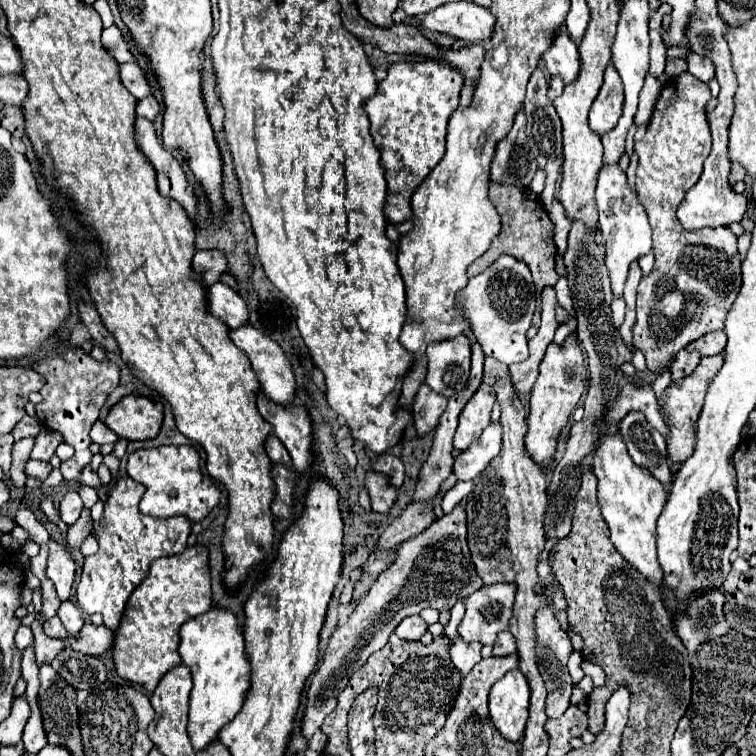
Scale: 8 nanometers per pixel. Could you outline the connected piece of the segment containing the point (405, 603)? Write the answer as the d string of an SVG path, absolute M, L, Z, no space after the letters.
M456 506L450 514L434 520L418 536L402 542L396 548L394 562L380 572L368 594L356 602L348 622L336 626L330 636L322 662L312 674L306 694L302 736L310 738L320 728L322 720L336 708L336 698L346 688L350 676L366 664L372 652L380 650L388 642L390 634L404 618L420 614L424 608L450 610L456 600L470 596L482 586L484 582L474 568L466 544L466 512L462 506Z

